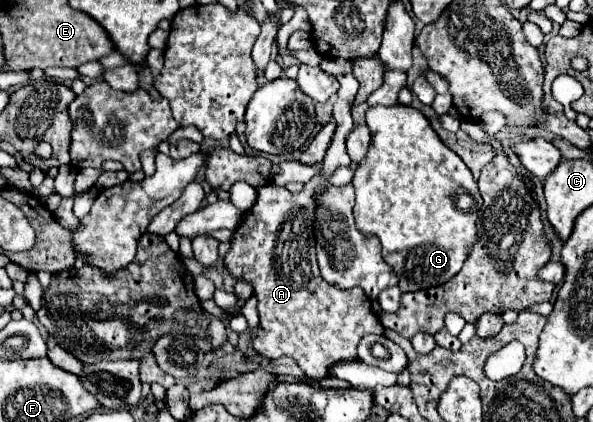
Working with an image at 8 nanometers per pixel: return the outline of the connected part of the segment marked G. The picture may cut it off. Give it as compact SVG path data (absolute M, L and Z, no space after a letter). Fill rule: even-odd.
M406 105L370 107L366 111L366 123L372 133L372 143L352 177L356 227L362 235L376 235L380 239L382 257L394 267L402 293L442 285L462 269L470 247L476 243L476 207L462 211L456 205L462 193L472 195L474 203L482 203L476 181L464 161L440 141L428 119L418 109Z

